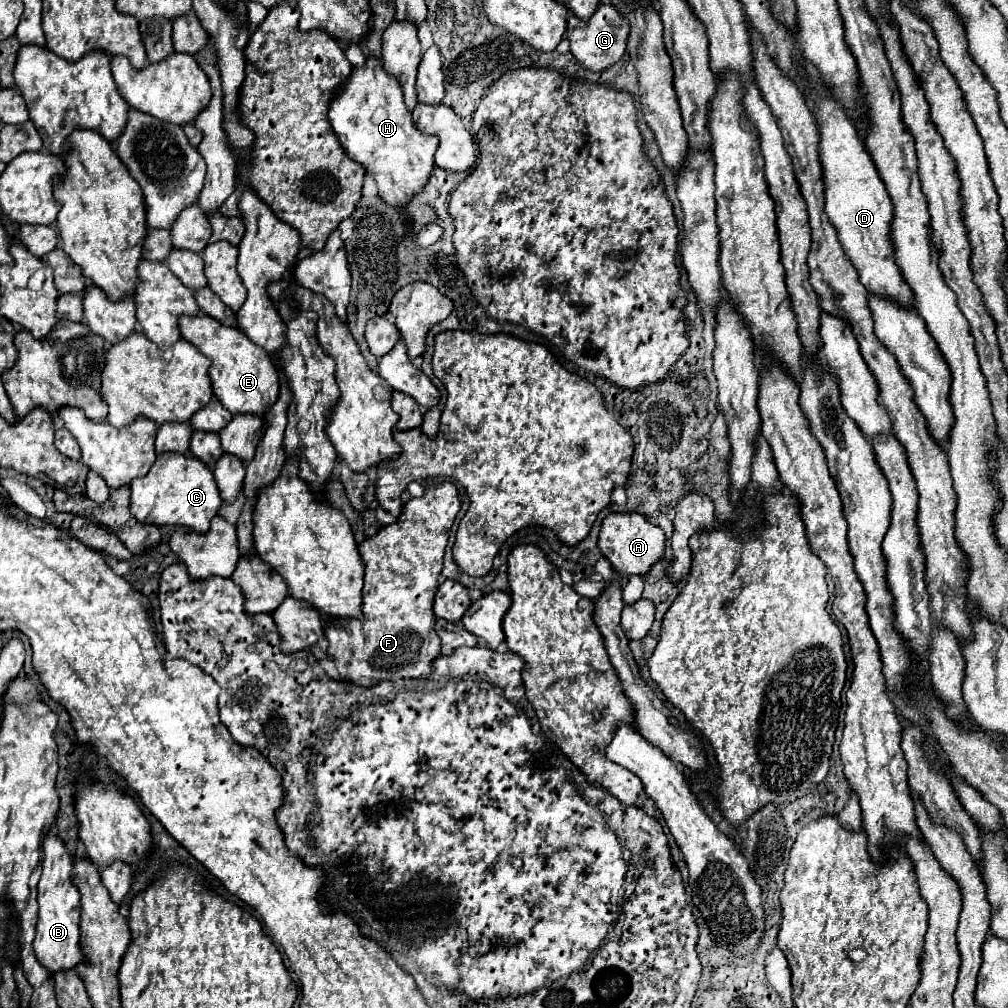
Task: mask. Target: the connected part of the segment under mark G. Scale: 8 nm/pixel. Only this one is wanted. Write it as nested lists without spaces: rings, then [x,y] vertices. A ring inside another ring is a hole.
[[[601,4],[589,20],[579,20],[577,16],[569,16],[567,20],[567,40],[571,42],[571,54],[583,68],[593,72],[601,72],[621,60],[621,56],[625,54],[627,36],[629,20],[611,4]]]

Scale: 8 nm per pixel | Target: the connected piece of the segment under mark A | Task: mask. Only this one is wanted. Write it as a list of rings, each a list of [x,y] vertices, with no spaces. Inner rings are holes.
[[[609,514],[603,520],[597,546],[621,576],[645,576],[663,558],[665,536],[661,528],[645,522],[639,514]]]

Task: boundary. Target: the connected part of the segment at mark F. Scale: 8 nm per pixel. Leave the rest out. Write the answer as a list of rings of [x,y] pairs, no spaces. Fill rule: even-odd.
[[[441,482],[425,488],[421,498],[411,498],[395,524],[381,528],[373,538],[365,538],[359,546],[365,562],[365,586],[363,586],[363,618],[343,622],[331,620],[325,628],[329,638],[327,654],[335,660],[343,680],[357,686],[373,686],[381,680],[399,678],[427,678],[433,672],[433,660],[441,654],[441,640],[435,632],[433,600],[439,586],[439,574],[443,570],[443,554],[449,540],[449,530],[461,508],[459,492],[451,482]]]

